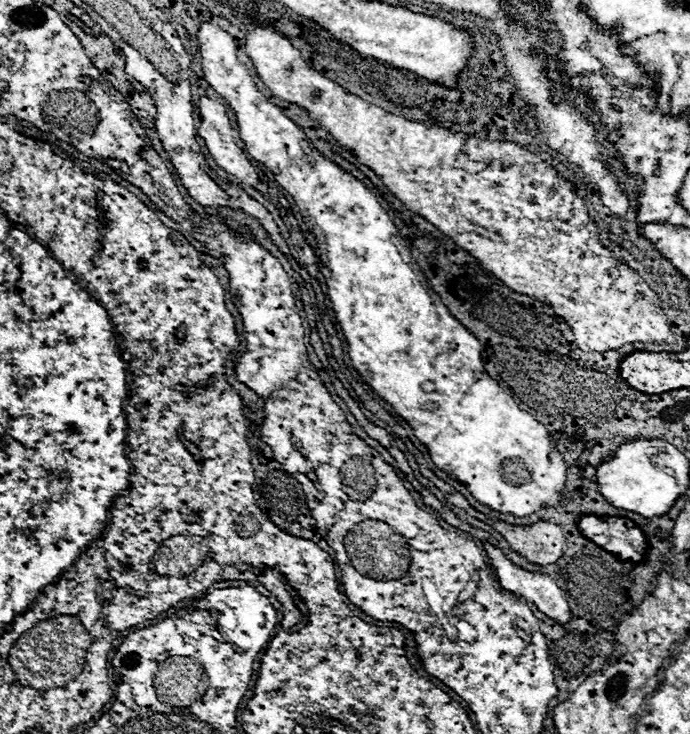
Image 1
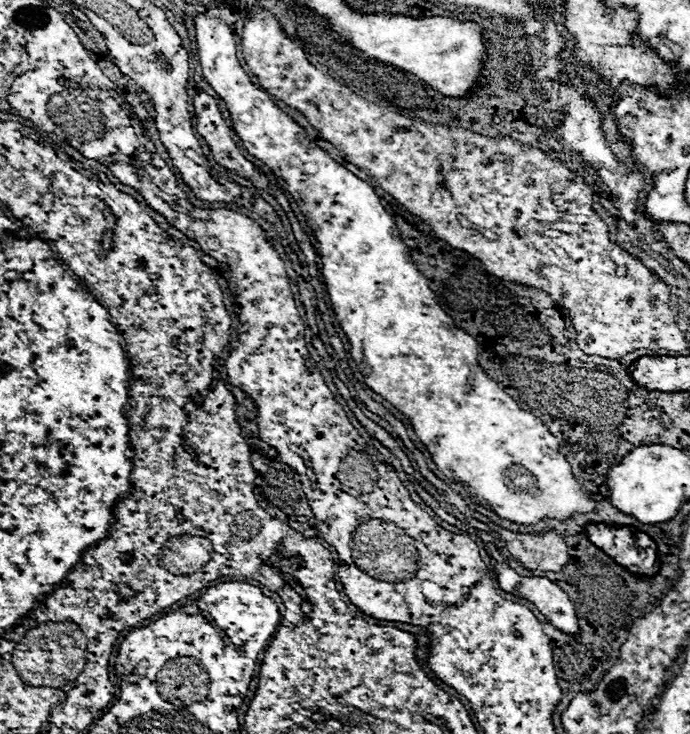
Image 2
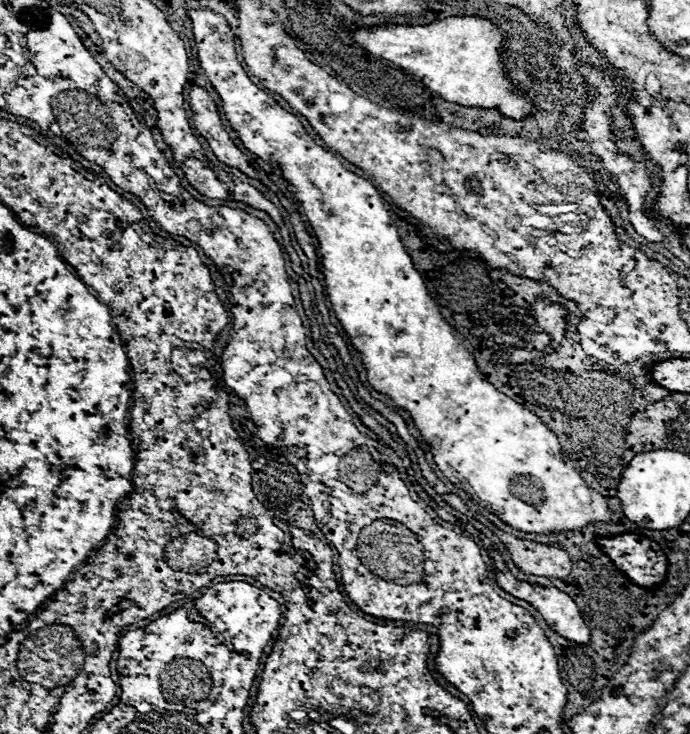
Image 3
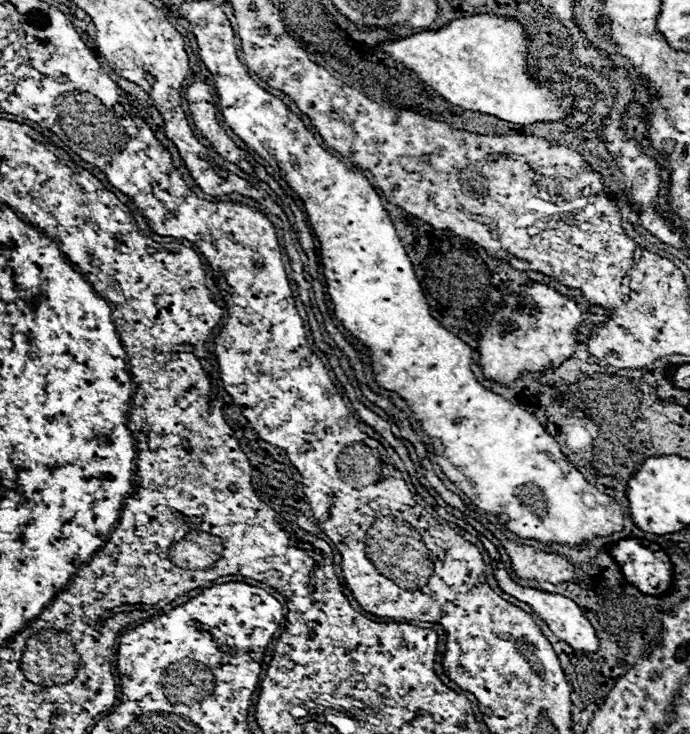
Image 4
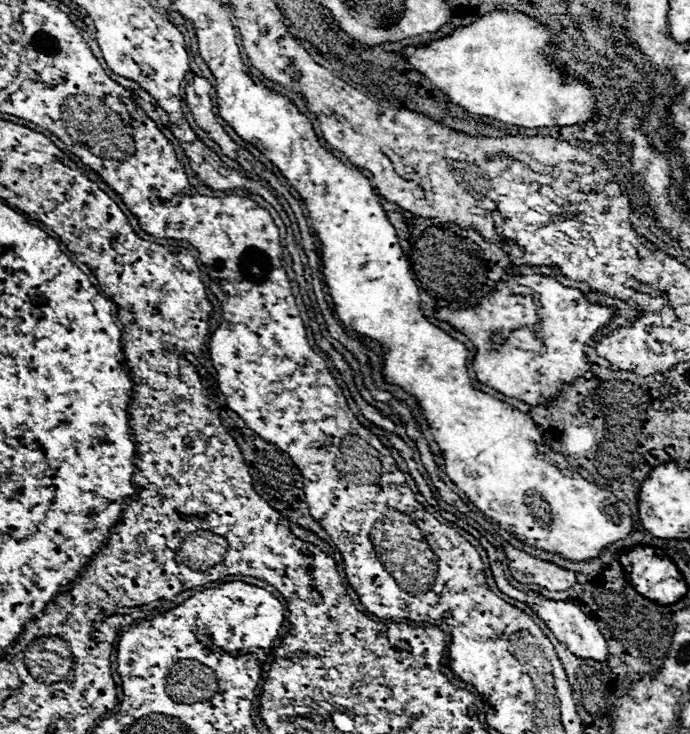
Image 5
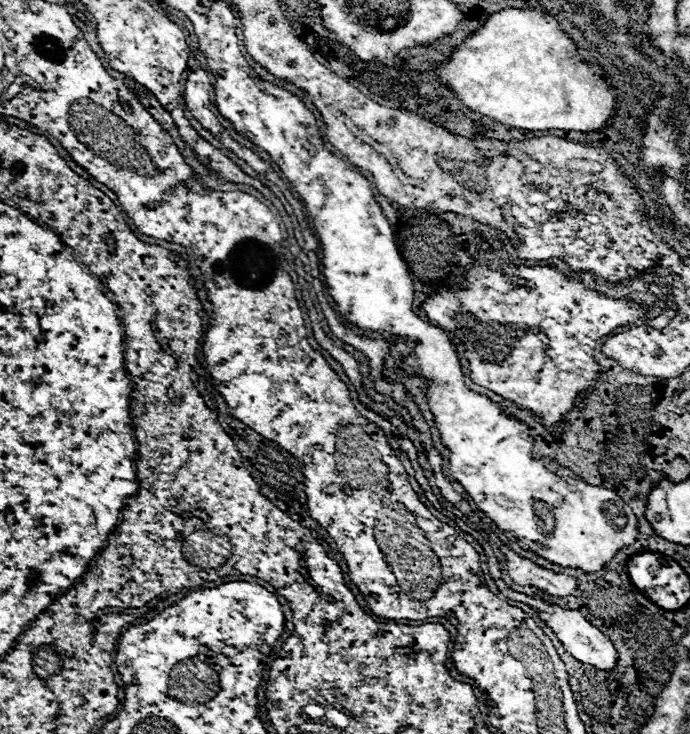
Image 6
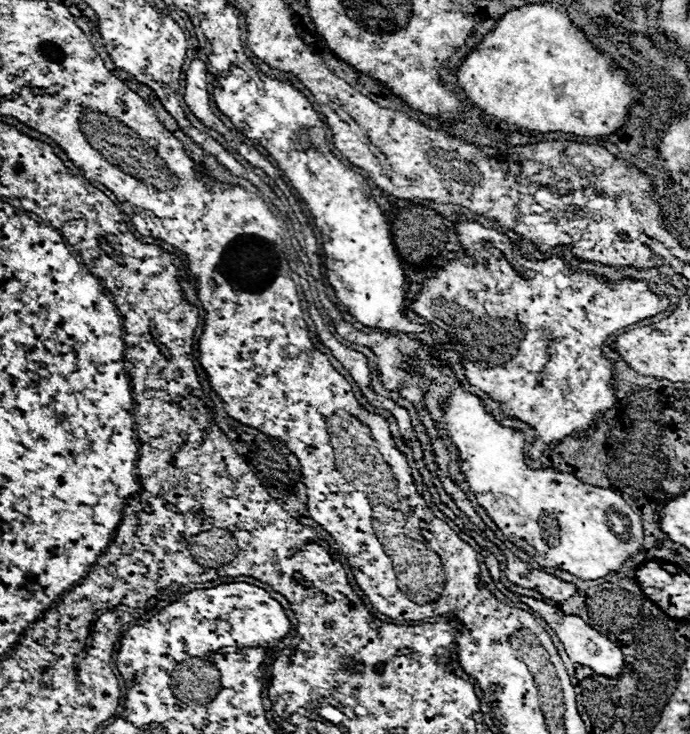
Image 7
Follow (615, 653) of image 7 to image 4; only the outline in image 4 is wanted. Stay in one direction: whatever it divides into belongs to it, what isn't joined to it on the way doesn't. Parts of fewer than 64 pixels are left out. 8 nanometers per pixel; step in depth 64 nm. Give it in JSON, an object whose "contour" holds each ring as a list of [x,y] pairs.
{"contour":[[[494,567],[494,576],[498,586],[502,588],[502,592],[526,602],[528,606],[532,606],[532,610],[548,624],[548,628],[564,642],[568,642],[576,652],[598,652],[600,640],[596,638],[596,630],[592,626],[592,622],[582,614],[582,610],[578,608],[576,602],[572,602],[566,596],[558,596],[558,594],[550,594],[550,592],[540,592],[534,588],[522,588],[516,582],[510,580],[510,576],[505,569],[497,569]]]}

